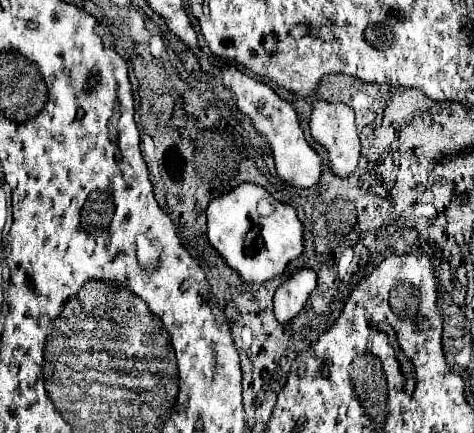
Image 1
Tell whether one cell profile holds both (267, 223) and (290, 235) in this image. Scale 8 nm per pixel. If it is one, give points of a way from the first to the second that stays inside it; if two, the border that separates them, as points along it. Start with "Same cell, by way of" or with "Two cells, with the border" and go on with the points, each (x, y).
Same cell, by way of (279, 229)

